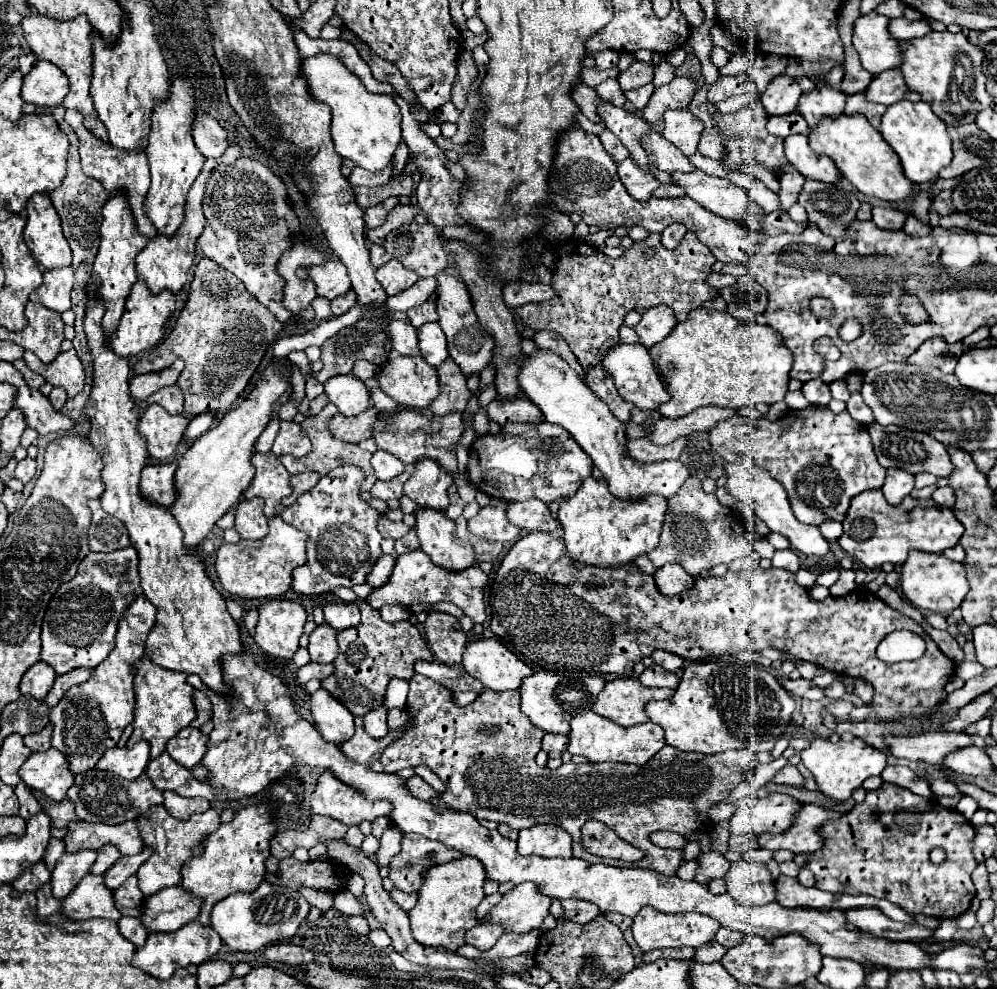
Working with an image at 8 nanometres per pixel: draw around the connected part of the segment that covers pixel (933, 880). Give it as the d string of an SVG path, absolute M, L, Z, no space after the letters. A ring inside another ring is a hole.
M885 784L885 788L877 790L877 792L867 792L865 800L861 804L855 804L855 808L845 814L843 818L835 818L835 820L829 820L829 824L823 824L823 828L819 828L819 836L823 836L823 848L819 848L819 852L815 854L799 854L793 858L793 862L799 864L799 868L807 868L815 874L817 878L817 888L819 890L827 890L827 892L841 892L841 894L869 894L869 896L875 896L875 898L885 898L885 900L891 900L893 904L901 906L903 910L907 910L909 914L925 914L925 916L935 916L935 918L957 918L961 916L963 912L969 910L971 906L971 900L975 898L975 886L971 882L971 872L973 868L977 866L975 858L973 858L973 852L971 852L971 842L973 842L973 836L975 836L975 828L971 826L971 822L965 820L963 814L959 814L957 810L949 810L949 808L943 808L939 806L935 800L925 800L905 788L899 788L895 784ZM933 848L943 848L945 850L945 862L941 864L933 864L929 860L929 854Z

